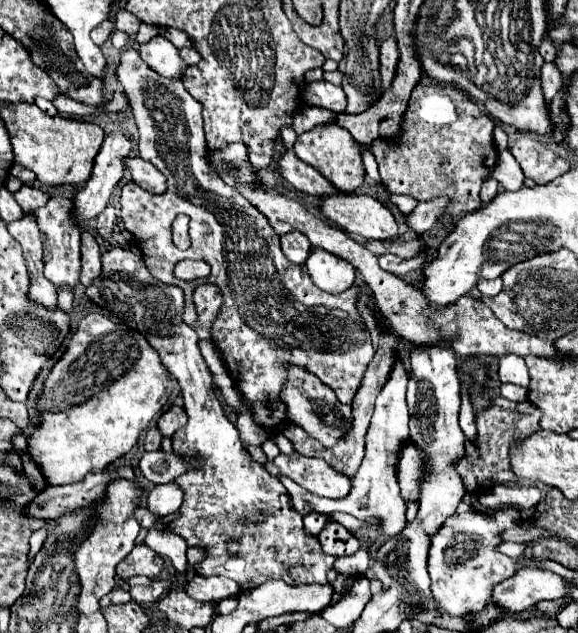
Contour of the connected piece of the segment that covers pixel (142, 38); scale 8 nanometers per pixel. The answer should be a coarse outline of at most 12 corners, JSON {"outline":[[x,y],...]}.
{"outline":[[142,23],[136,41],[146,43],[160,35],[156,25]]}

